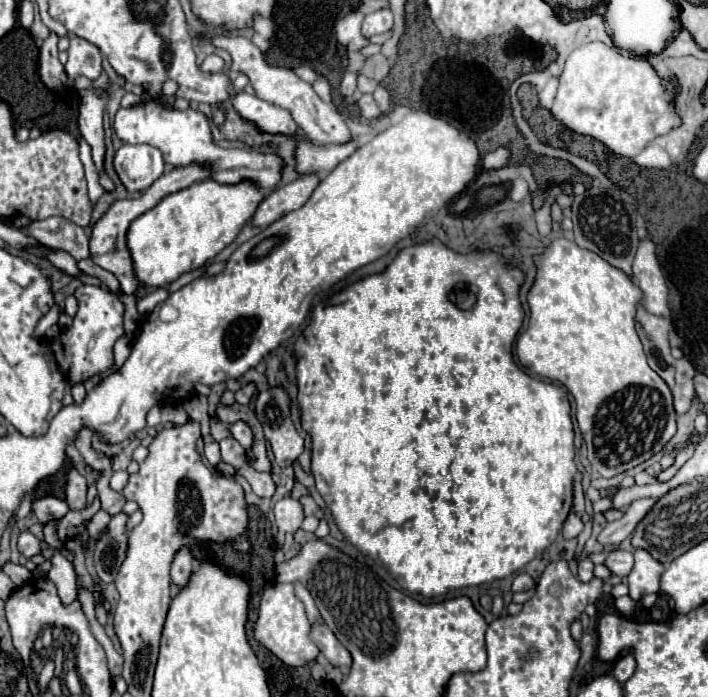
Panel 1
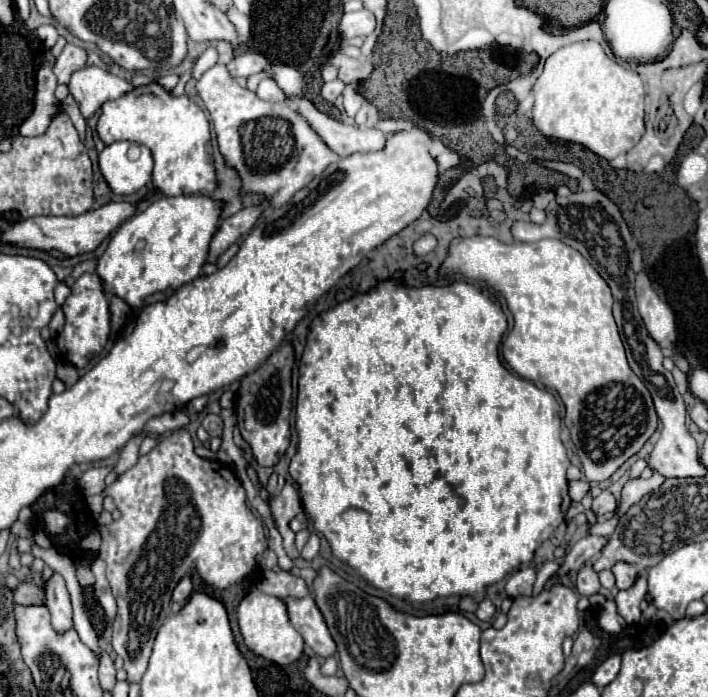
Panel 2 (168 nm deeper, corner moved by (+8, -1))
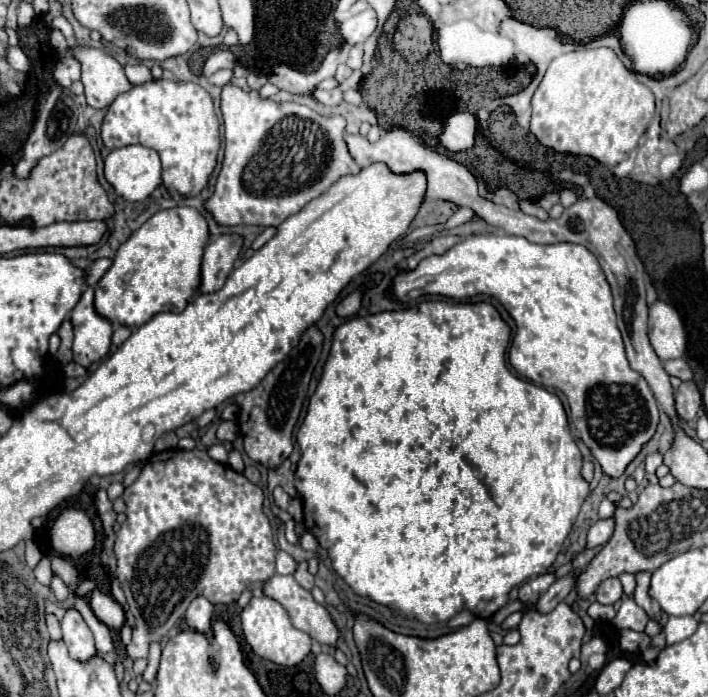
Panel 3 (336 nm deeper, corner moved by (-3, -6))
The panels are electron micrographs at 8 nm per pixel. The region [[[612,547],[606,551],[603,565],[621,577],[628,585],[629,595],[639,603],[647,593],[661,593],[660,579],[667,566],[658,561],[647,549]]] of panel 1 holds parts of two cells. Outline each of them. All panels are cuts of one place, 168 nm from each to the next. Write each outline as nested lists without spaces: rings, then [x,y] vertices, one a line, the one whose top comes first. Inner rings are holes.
[[[624,547],[608,549],[605,556],[606,561],[604,561],[603,565],[606,565],[611,573],[625,580],[630,571],[632,571],[634,559],[632,549],[628,548],[629,551],[622,551],[623,549]]]
[[[632,549],[634,565],[625,578],[629,595],[639,603],[647,593],[661,593],[660,579],[667,566],[658,561],[647,549]]]

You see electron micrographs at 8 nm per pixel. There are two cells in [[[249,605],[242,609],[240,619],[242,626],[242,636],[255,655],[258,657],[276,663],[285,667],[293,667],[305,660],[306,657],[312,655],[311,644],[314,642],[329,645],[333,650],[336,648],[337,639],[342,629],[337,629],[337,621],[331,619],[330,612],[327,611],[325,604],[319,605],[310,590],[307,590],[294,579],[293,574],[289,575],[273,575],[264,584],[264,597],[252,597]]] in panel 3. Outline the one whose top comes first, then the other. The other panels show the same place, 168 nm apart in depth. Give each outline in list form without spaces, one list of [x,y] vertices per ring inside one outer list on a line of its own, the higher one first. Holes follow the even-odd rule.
[[[293,574],[289,575],[273,575],[268,581],[264,584],[264,596],[271,597],[275,601],[279,601],[281,605],[287,610],[287,614],[291,618],[291,623],[300,631],[303,631],[310,635],[313,642],[323,643],[323,645],[329,645],[333,650],[336,648],[337,639],[342,632],[342,629],[337,629],[337,621],[331,619],[330,612],[327,611],[327,606],[325,604],[319,605],[313,595],[310,593],[310,590],[307,590],[294,579]]]
[[[252,597],[249,605],[242,609],[240,619],[242,636],[255,655],[285,667],[293,667],[312,655],[310,635],[300,631],[291,623],[287,610],[271,597]]]

